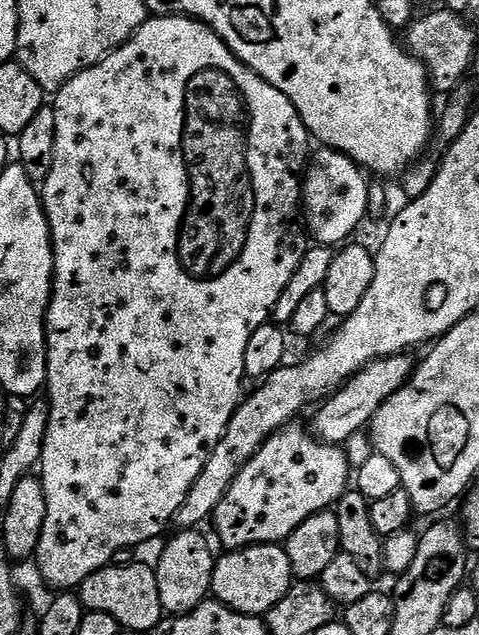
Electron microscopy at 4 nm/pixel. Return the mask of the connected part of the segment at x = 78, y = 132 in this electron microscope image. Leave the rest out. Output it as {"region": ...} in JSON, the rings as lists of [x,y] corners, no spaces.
{"region":[[[149,16],[144,24],[138,27],[135,35],[118,48],[107,53],[98,63],[94,63],[89,69],[81,69],[61,88],[55,90],[54,119],[56,120],[56,142],[54,143],[54,167],[50,167],[50,175],[42,183],[42,200],[46,219],[50,223],[50,235],[52,236],[52,250],[54,251],[54,275],[52,276],[52,301],[48,304],[48,383],[46,386],[46,400],[50,411],[50,423],[46,427],[46,439],[42,447],[38,476],[44,483],[46,491],[46,523],[42,523],[42,539],[38,539],[34,564],[40,572],[40,577],[48,585],[53,585],[56,591],[72,591],[85,581],[94,571],[105,569],[112,564],[112,556],[116,551],[139,547],[143,541],[152,541],[164,528],[175,522],[176,512],[186,503],[186,495],[190,487],[194,487],[194,479],[202,475],[202,467],[206,463],[208,455],[218,447],[224,432],[228,430],[230,419],[234,411],[240,406],[242,392],[240,388],[246,384],[244,376],[244,364],[246,363],[246,347],[250,344],[250,335],[258,331],[258,327],[269,324],[274,307],[278,303],[278,295],[286,291],[286,283],[298,271],[298,263],[304,258],[306,244],[306,229],[302,224],[302,174],[310,160],[310,134],[308,128],[302,123],[294,103],[278,91],[266,79],[258,76],[253,69],[243,63],[231,53],[228,44],[209,29],[203,21],[190,17],[161,17]]]}

